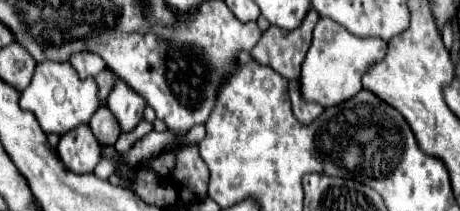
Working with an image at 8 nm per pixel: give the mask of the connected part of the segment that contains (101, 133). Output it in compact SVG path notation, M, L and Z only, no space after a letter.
M101 106L101 108L93 114L89 126L91 126L95 138L97 138L103 146L111 146L111 144L115 144L117 136L121 134L117 120L115 120L113 114L107 110L107 106Z

